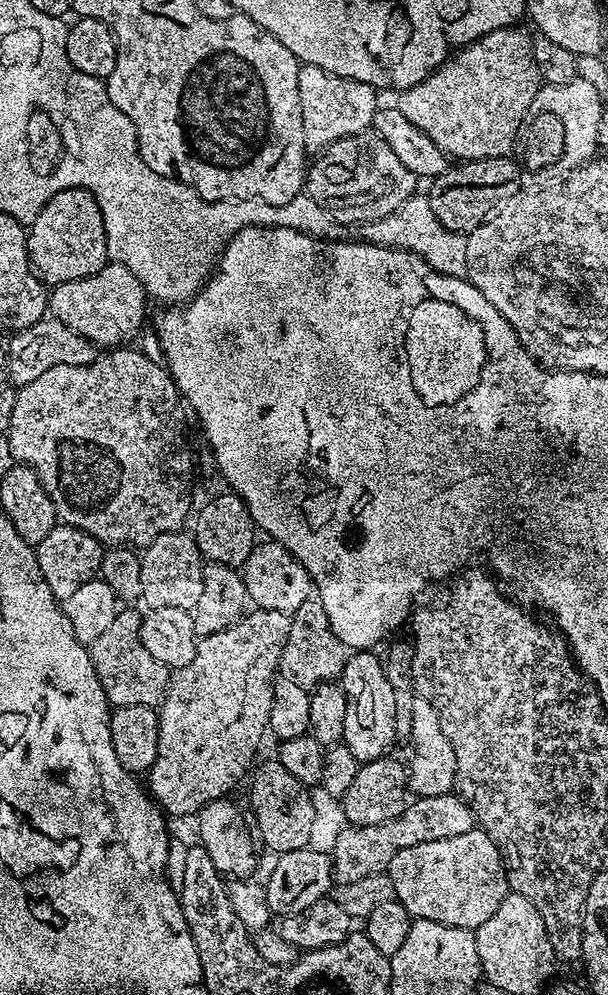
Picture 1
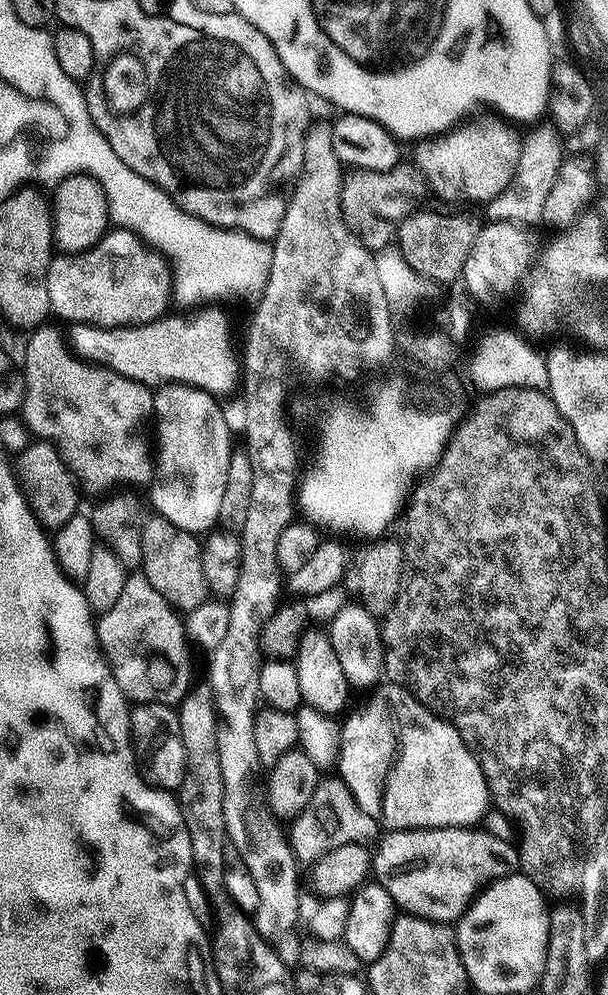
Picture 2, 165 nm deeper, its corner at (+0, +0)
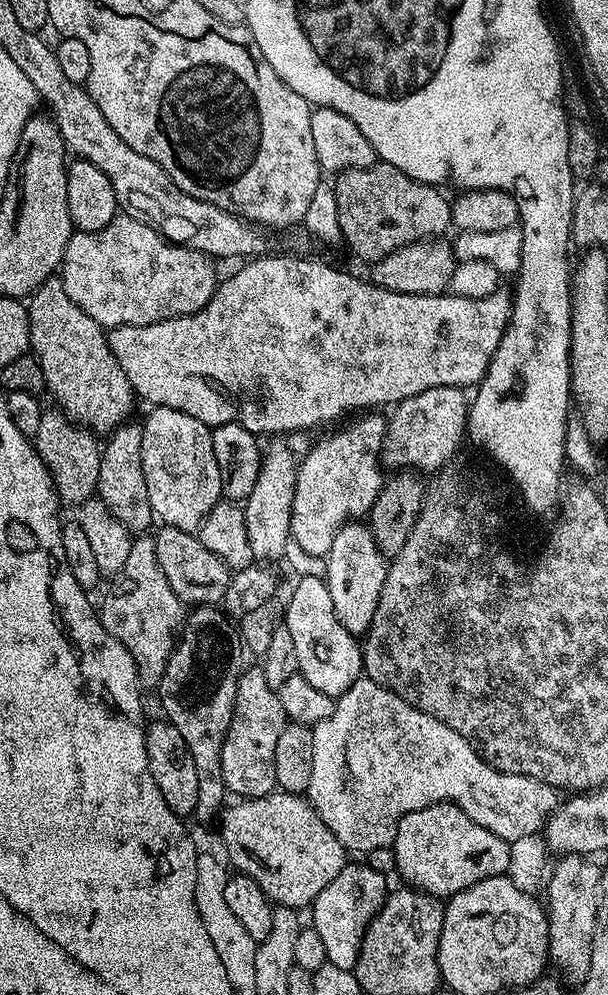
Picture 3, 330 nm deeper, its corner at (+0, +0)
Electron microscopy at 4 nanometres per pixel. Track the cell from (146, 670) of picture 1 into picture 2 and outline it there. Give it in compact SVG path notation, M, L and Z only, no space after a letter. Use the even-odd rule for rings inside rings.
M136 570L126 578L126 586L122 586L122 594L110 610L99 613L95 621L96 640L100 643L100 650L104 653L104 660L112 671L114 682L118 682L118 690L136 704L167 704L179 705L184 695L190 690L192 680L192 660L188 657L190 643L185 636L185 621L181 613L177 612L172 605L150 586L143 571Z

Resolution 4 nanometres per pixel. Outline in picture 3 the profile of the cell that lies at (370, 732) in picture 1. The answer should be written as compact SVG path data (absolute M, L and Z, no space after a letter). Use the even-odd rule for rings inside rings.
M364 522L343 524L338 534L334 534L334 546L330 546L326 563L326 579L330 598L334 598L334 614L338 614L338 622L342 622L352 636L363 637L374 618L374 610L378 610L378 598L382 582L386 582L389 565L389 561L378 550L371 527Z

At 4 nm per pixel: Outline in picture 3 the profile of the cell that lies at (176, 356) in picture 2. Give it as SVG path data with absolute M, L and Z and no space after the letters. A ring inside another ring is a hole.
M269 254L267 256L257 256L249 259L229 280L221 279L215 292L212 293L210 302L202 310L198 310L193 316L175 316L173 320L159 320L153 324L146 326L118 326L108 332L108 345L114 354L114 358L118 358L118 366L122 366L122 371L126 373L126 378L130 378L130 386L132 391L136 393L141 401L149 400L149 405L159 406L161 408L173 408L174 410L182 410L186 414L190 414L194 418L198 418L203 424L215 426L218 424L241 424L246 430L257 434L263 432L276 432L272 434L290 434L286 432L298 432L302 428L312 428L315 424L328 424L331 420L336 420L339 416L350 411L351 408L360 408L356 410L376 410L379 404L387 404L393 406L400 400L410 398L411 395L421 394L424 390L430 390L431 387L458 387L467 389L469 386L479 384L480 379L486 374L486 370L490 366L490 358L494 358L494 350L498 350L498 342L502 342L502 334L508 325L510 314L514 311L512 297L507 291L495 290L488 297L480 297L477 300L470 297L462 297L453 294L441 294L438 296L419 296L418 294L402 294L394 290L386 290L379 288L377 284L369 282L367 279L359 280L356 276L351 276L348 272L343 272L340 268L335 268L332 264L323 264L320 260L307 260L304 256L275 256Z

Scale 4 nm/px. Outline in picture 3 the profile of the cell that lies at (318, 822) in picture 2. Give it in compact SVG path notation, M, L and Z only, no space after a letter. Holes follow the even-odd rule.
M274 790L265 796L241 799L232 809L229 807L223 813L224 825L220 828L221 834L224 835L224 848L236 867L233 869L239 875L254 878L269 900L281 907L297 910L307 909L317 894L326 886L330 886L334 878L338 878L346 863L346 849L342 842L338 842L336 835L322 822L319 812L304 799L303 795L283 790Z

